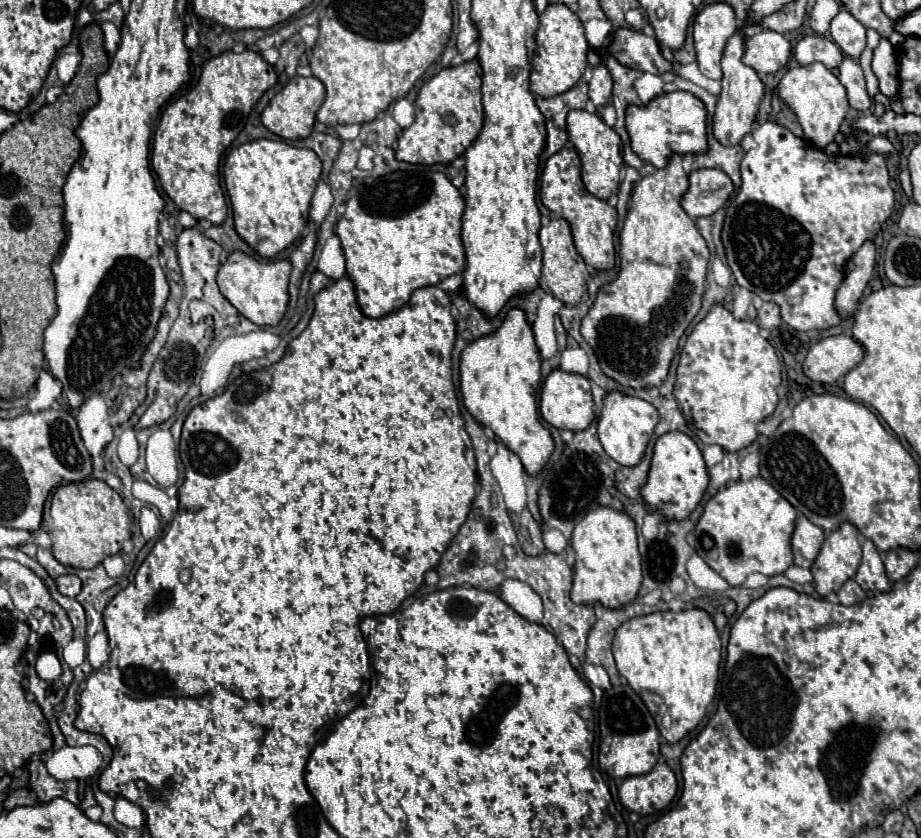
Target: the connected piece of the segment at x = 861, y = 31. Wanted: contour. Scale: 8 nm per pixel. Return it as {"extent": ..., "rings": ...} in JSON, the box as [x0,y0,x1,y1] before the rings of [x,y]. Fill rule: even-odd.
{"extent":[830,11,866,59],"rings":[[[840,11],[832,19],[830,37],[844,51],[844,55],[854,59],[858,59],[866,47],[866,29],[848,11]]]}

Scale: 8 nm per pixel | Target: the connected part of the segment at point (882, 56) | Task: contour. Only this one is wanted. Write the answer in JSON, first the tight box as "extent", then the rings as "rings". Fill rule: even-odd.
{"extent":[872,39,898,97],"rings":[[[882,39],[874,51],[872,71],[880,81],[880,93],[886,97],[896,97],[898,93],[898,61],[895,48],[888,39]]]}

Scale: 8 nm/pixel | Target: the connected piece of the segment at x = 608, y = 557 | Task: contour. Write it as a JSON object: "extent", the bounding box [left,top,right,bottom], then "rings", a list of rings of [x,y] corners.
{"extent":[570,505,642,607],"rings":[[[604,505],[596,507],[574,527],[572,547],[576,553],[570,591],[574,603],[600,601],[604,607],[618,607],[636,599],[642,583],[642,571],[636,543],[636,523],[630,515]]]}

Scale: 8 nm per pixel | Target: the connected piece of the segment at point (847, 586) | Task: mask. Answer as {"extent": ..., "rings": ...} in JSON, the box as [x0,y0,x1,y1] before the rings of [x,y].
{"extent":[836,579,866,605],"rings":[[[848,579],[836,595],[842,605],[854,605],[854,603],[860,603],[866,599],[866,593],[860,589],[860,585],[856,585],[854,579]]]}

